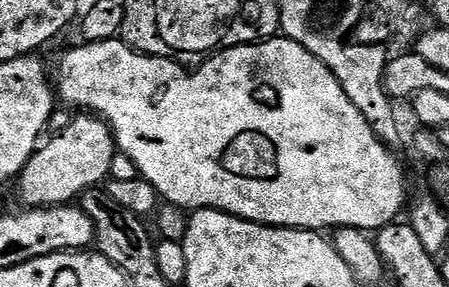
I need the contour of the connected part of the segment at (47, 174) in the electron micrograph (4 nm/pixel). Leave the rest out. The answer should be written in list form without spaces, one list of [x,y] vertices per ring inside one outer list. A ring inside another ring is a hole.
[[[76,114],[76,117],[49,142],[37,147],[36,153],[18,177],[20,200],[25,209],[47,208],[67,204],[83,197],[91,188],[103,185],[110,177],[110,162],[118,151],[116,137],[107,120],[95,114]]]

